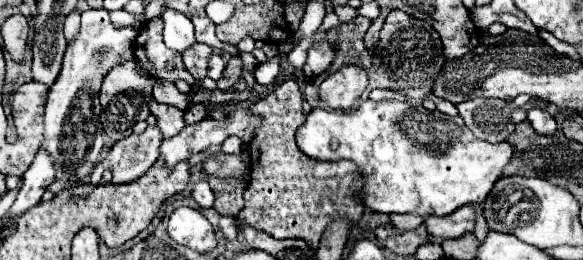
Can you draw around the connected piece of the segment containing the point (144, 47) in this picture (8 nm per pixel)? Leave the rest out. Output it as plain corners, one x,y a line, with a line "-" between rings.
154,18
146,22
138,32
134,56
140,60
140,64
144,64
144,68
152,78
170,80
170,82
184,80
186,84
192,86
196,80
184,68
182,54
176,50
170,50
164,44
162,28
164,28
162,18

